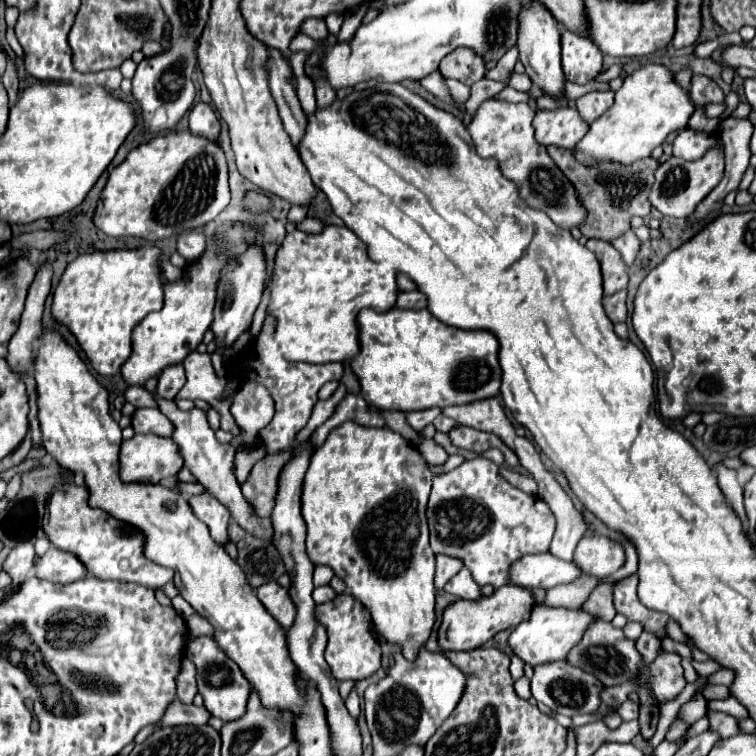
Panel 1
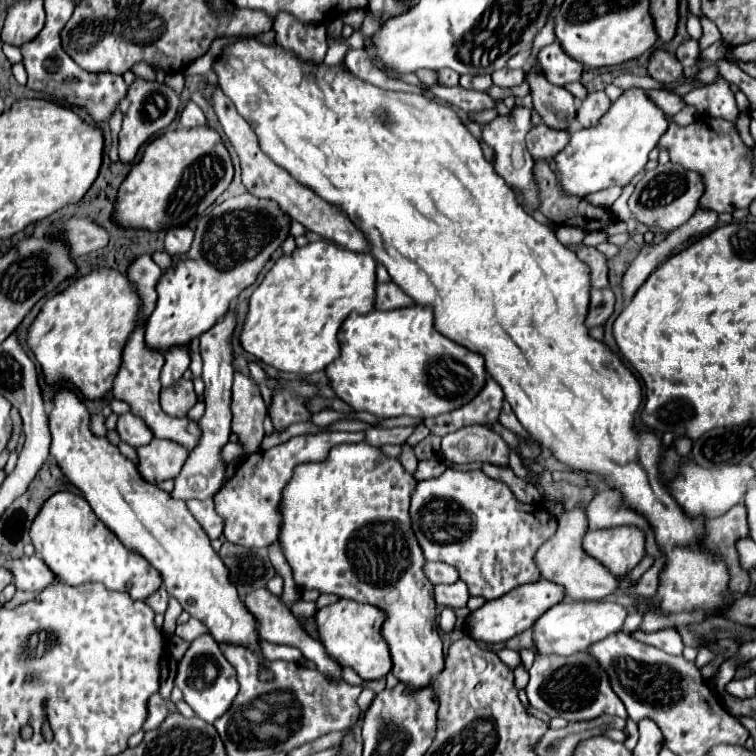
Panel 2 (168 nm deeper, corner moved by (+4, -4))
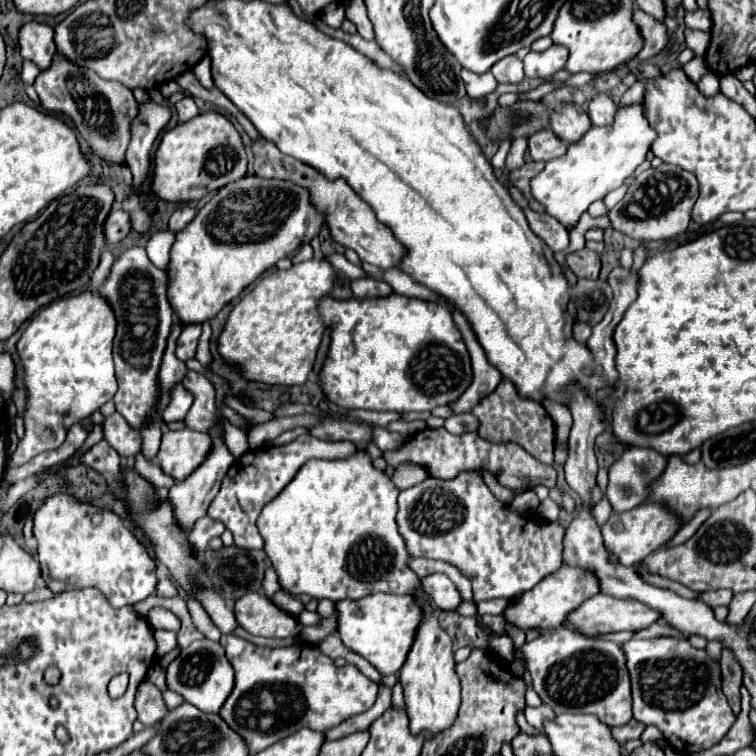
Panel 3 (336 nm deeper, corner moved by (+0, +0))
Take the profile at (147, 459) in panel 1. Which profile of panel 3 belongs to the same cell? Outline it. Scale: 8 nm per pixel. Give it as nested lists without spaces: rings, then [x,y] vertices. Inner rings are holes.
[[[190,428],[164,430],[156,460],[168,476],[172,476],[174,480],[184,480],[208,454],[208,440],[208,434]]]

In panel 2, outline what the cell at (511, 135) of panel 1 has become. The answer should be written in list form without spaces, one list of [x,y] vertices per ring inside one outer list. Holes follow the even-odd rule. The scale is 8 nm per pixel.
[[[514,108],[512,116],[496,116],[490,124],[484,124],[482,138],[488,146],[494,148],[494,170],[504,178],[504,182],[508,186],[520,188],[526,196],[526,202],[532,208],[536,208],[538,206],[538,192],[536,192],[536,184],[534,184],[534,176],[532,176],[534,160],[532,160],[530,152],[526,150],[526,142],[524,142],[524,136],[528,134],[530,128],[532,128],[530,110],[528,108]]]

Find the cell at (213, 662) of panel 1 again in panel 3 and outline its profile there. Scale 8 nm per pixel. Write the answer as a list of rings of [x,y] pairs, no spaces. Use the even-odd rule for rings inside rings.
[[[202,638],[196,640],[192,646],[184,648],[180,656],[174,662],[170,662],[166,670],[166,682],[170,690],[182,694],[184,700],[196,706],[198,710],[218,712],[234,688],[234,668],[232,664],[228,664],[228,658],[224,656],[224,648],[220,642]]]

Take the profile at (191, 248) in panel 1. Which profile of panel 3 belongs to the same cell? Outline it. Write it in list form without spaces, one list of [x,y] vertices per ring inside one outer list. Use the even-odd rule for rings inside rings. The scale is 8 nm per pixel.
[[[182,204],[184,208],[176,210],[172,216],[170,216],[170,222],[168,222],[168,230],[170,232],[182,232],[182,228],[186,228],[194,216],[196,216],[196,210],[192,204]]]

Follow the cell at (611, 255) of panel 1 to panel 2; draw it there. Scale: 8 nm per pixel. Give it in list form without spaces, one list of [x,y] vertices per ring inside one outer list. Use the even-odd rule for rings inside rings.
[[[580,246],[576,256],[590,268],[590,284],[592,284],[592,288],[608,288],[606,256],[600,254],[596,248],[588,248],[588,246]]]

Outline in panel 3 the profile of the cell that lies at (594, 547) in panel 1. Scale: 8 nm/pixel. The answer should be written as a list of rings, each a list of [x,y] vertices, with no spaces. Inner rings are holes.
[[[640,504],[628,512],[612,512],[606,524],[602,526],[602,538],[608,552],[612,552],[620,564],[638,566],[648,554],[656,548],[662,548],[680,528],[676,516],[672,516],[660,504]]]

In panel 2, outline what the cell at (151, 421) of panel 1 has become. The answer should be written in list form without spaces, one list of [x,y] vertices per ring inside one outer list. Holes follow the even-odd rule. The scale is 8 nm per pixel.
[[[130,412],[118,416],[116,432],[118,432],[120,440],[126,442],[126,444],[130,444],[132,448],[146,446],[146,444],[150,444],[150,440],[154,438],[152,432],[148,432],[148,430],[144,428],[144,424],[140,424],[140,420],[136,420],[136,416],[132,416]]]

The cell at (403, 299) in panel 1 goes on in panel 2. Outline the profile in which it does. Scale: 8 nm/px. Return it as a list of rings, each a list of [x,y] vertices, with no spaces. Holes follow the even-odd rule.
[[[394,282],[376,284],[376,300],[374,300],[376,310],[394,310],[394,308],[404,308],[412,304],[414,300]]]

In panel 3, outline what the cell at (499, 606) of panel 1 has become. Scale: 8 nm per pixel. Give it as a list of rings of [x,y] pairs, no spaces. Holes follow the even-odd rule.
[[[562,566],[560,570],[552,572],[552,576],[540,580],[540,584],[536,588],[532,588],[532,592],[524,592],[524,596],[516,596],[510,602],[510,606],[506,606],[504,618],[508,624],[518,626],[522,630],[558,628],[570,610],[578,608],[586,598],[590,598],[598,592],[600,592],[600,588],[598,588],[598,580],[594,574],[580,570],[580,568]]]

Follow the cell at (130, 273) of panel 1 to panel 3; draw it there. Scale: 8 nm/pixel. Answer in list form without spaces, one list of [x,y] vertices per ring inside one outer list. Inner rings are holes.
[[[80,292],[40,308],[22,332],[16,348],[24,366],[28,406],[24,412],[26,434],[10,456],[8,466],[22,466],[44,450],[58,448],[74,422],[88,418],[112,400],[116,392],[112,342],[116,314],[100,292]]]

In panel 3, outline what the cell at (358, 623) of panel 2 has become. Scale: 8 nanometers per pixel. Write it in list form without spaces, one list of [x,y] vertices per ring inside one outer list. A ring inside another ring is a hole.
[[[370,594],[360,600],[342,600],[336,604],[338,636],[344,646],[366,658],[382,676],[396,674],[412,646],[416,628],[420,624],[420,606],[412,596],[396,594]]]

